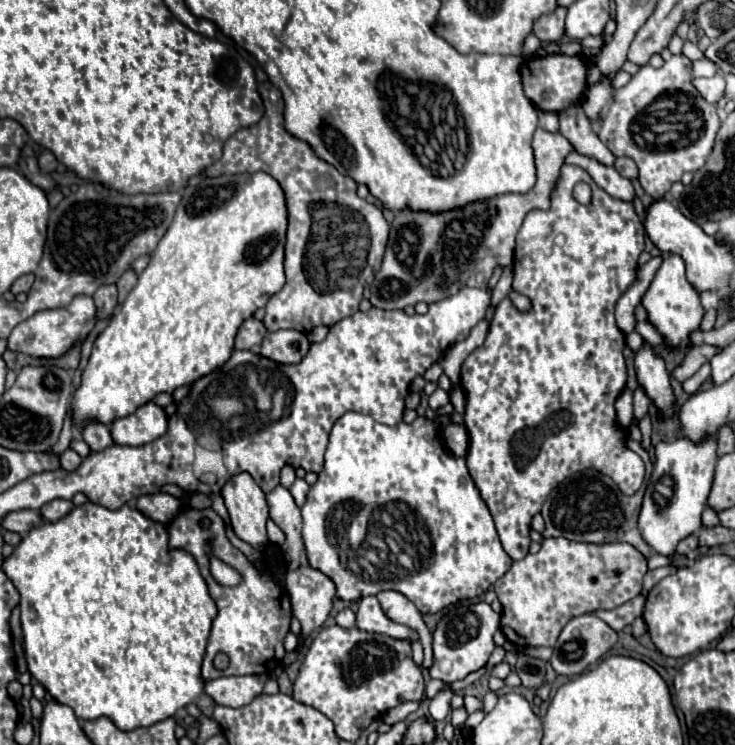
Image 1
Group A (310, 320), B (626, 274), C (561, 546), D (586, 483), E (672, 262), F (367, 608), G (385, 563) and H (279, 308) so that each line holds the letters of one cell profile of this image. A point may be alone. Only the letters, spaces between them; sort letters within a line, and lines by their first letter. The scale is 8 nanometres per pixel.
A H
B
C
D
E
F
G

